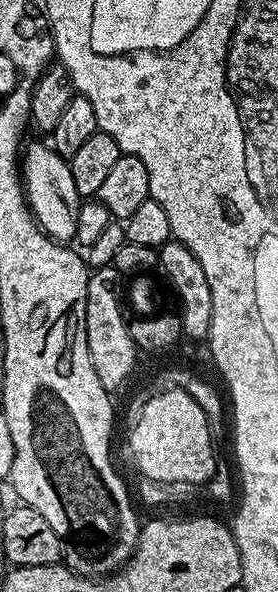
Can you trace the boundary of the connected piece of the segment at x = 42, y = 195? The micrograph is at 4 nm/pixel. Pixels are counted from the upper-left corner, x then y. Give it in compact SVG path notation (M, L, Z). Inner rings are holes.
M33 143L28 147L29 144L20 156L19 170L29 211L45 234L59 243L68 244L73 241L69 239L77 235L77 218L81 215L83 196L75 189L75 181L71 177L67 160L56 155L52 146L45 144L44 147L41 143Z

